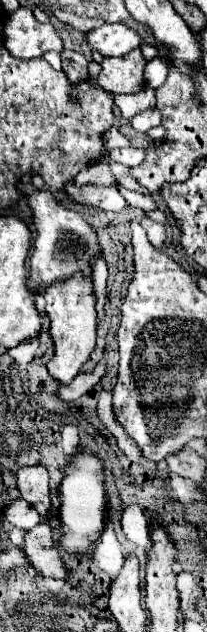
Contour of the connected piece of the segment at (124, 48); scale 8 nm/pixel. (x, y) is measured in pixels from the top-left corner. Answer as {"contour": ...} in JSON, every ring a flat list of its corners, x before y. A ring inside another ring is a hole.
{"contour":[[107,23,107,25,87,33,87,41,89,41,91,49,97,49,107,57,125,55,131,49,141,47,141,43,143,43,141,35,123,23]]}

